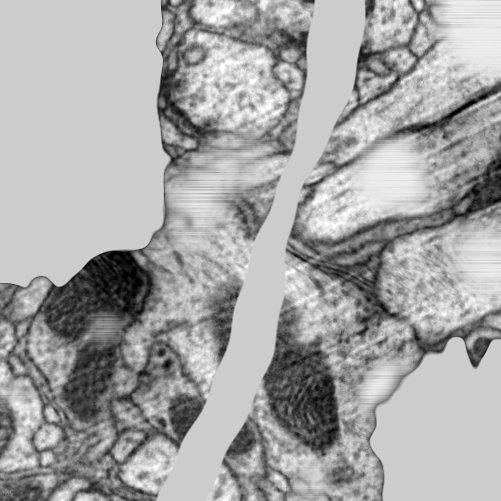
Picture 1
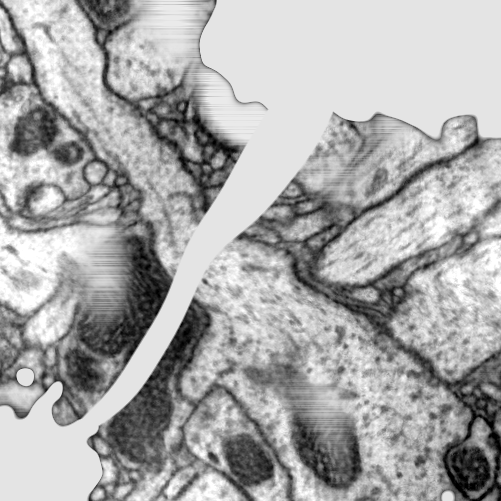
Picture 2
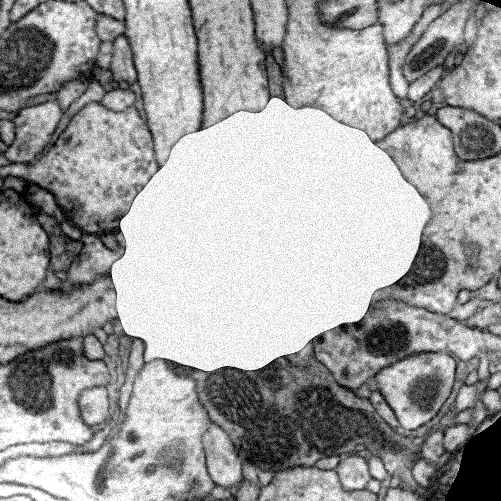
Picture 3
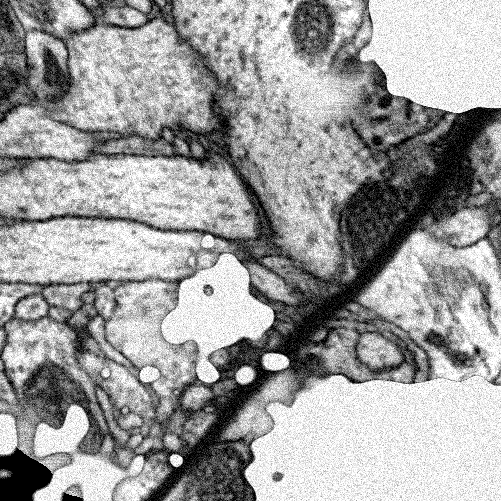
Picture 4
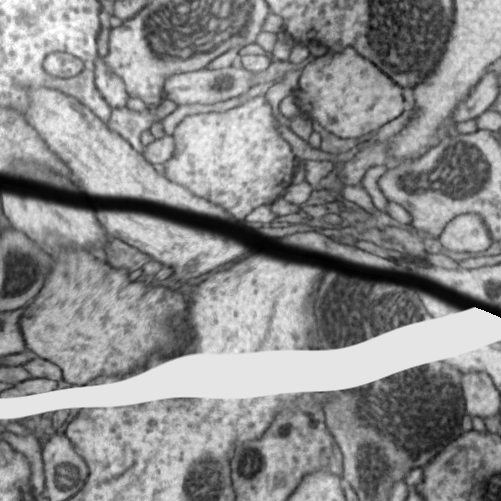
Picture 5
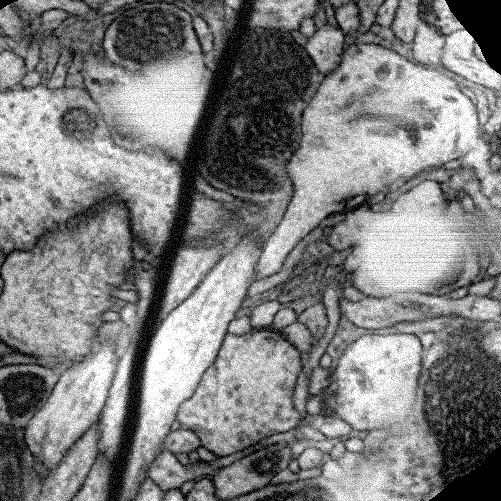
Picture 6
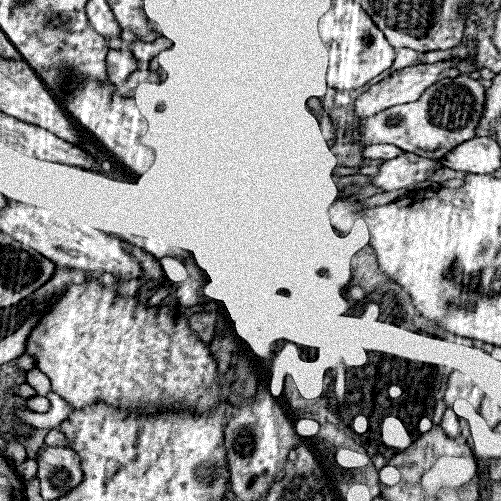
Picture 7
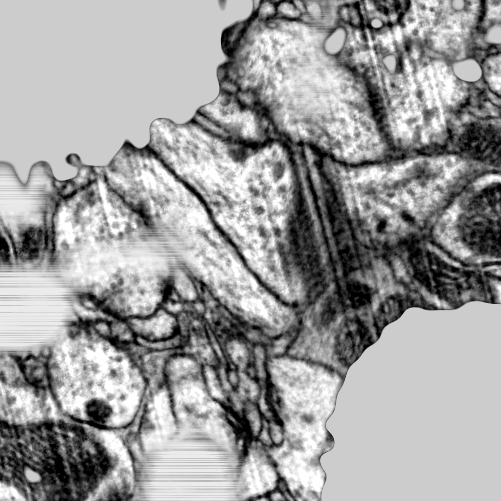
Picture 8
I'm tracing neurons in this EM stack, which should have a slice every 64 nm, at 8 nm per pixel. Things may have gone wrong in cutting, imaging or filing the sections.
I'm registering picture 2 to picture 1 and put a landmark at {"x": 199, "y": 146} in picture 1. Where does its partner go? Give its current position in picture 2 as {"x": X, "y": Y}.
{"x": 225, "y": 161}

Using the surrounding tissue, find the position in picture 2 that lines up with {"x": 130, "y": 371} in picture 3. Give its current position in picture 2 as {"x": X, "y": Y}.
{"x": 89, "y": 214}

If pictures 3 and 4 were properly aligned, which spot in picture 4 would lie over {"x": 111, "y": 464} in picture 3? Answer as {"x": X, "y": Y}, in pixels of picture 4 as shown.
{"x": 444, "y": 341}

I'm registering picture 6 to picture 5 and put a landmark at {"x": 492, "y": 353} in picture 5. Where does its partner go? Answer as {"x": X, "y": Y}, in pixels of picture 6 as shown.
{"x": 355, "y": 88}

